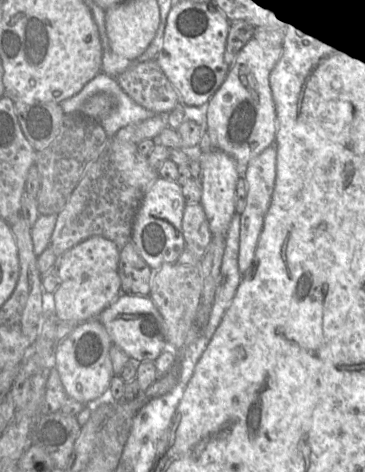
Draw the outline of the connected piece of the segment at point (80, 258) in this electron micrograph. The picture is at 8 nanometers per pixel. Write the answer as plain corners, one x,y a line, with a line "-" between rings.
93,236
76,244
58,259
58,286
53,292
58,322
79,324
96,319
122,293
119,258
120,248
114,242

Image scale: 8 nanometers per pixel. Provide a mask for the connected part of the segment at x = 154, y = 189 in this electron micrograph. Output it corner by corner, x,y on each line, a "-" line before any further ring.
157,177
145,192
134,218
131,242
152,270
177,262
185,249
182,217
186,206
182,187
176,181

